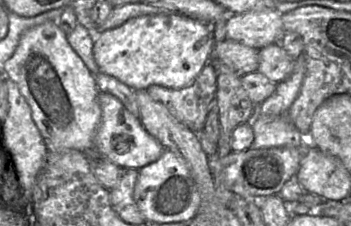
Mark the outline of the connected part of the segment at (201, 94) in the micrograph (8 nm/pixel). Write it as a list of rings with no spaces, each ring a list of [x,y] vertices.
[[[207,63],[194,81],[180,89],[151,85],[146,89],[149,96],[164,105],[170,114],[191,131],[199,133],[217,89],[216,64]]]

